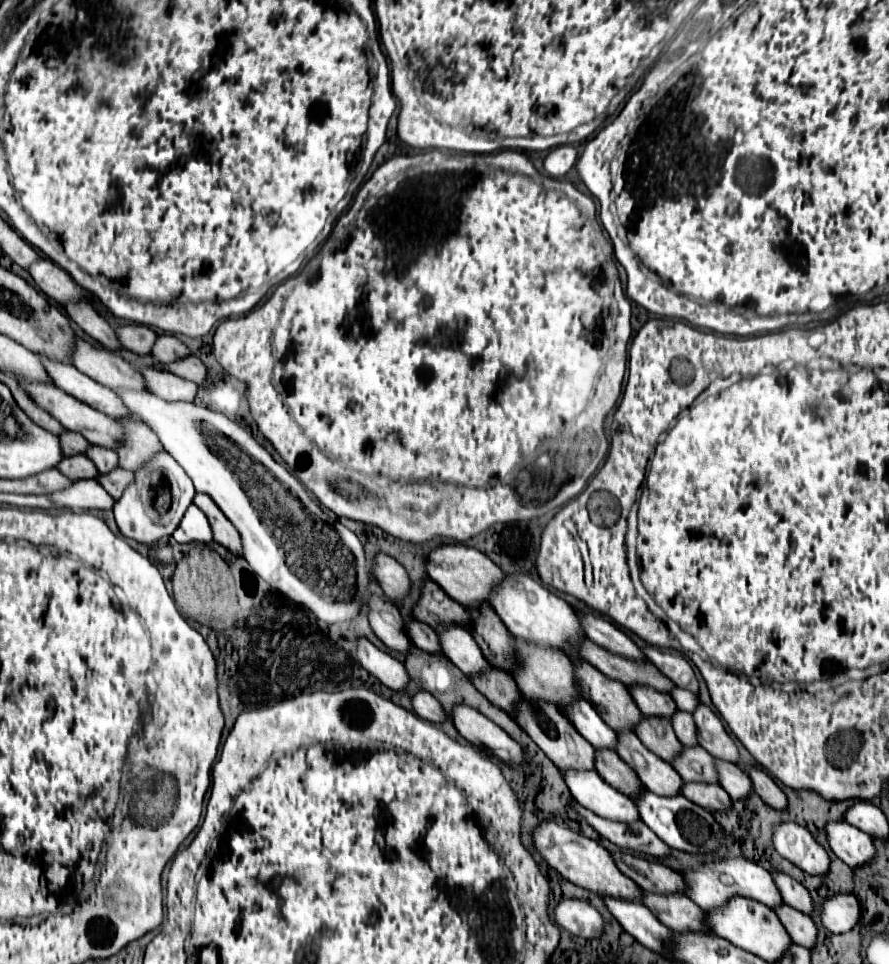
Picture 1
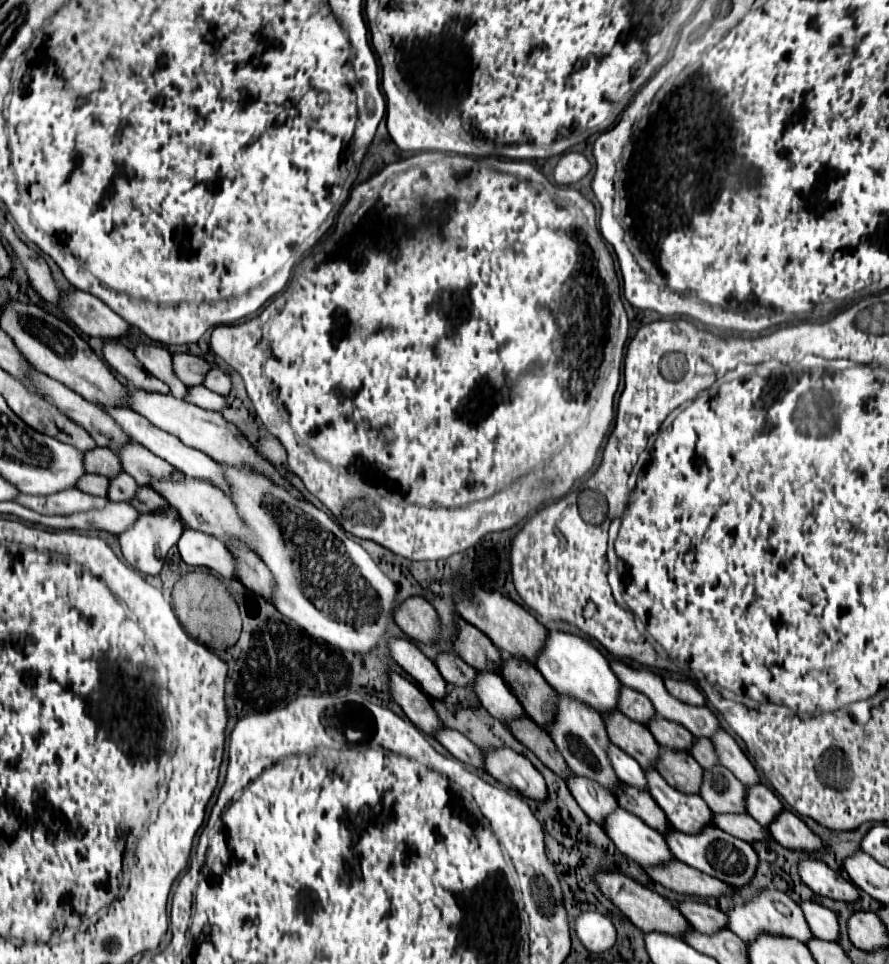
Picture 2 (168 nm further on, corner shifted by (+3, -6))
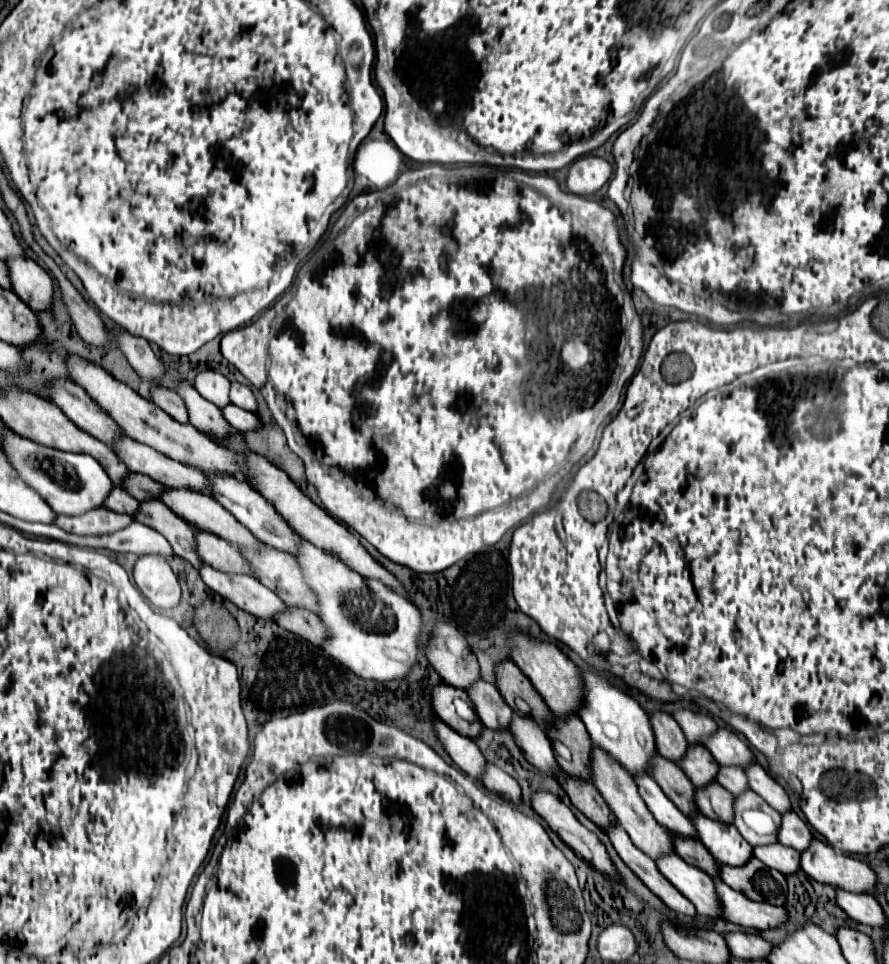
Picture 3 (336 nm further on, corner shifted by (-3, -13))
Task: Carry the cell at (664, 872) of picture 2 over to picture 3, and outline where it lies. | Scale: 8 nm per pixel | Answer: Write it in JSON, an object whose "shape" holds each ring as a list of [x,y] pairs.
{"shape":[[[716,882],[716,890],[722,902],[722,910],[728,922],[734,922],[746,930],[772,930],[788,920],[786,908],[766,902],[750,902],[744,894],[732,890],[724,882]]]}

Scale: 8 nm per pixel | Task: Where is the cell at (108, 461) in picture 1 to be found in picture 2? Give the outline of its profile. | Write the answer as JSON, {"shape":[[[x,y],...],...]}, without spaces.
{"shape":[[[122,471],[114,479],[110,479],[108,499],[114,499],[114,501],[130,501],[130,495],[134,495],[136,489],[138,489],[138,483],[130,475],[126,475]]]}

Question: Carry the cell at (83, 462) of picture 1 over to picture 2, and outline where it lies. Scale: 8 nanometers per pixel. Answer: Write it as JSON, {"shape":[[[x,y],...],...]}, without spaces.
{"shape":[[[86,473],[78,479],[76,487],[84,493],[90,495],[98,495],[98,497],[106,497],[106,477],[102,475],[94,475],[94,473]]]}

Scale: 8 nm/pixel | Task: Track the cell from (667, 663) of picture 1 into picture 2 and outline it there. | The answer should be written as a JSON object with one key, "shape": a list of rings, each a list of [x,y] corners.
{"shape":[[[666,677],[666,689],[676,697],[680,699],[682,703],[690,703],[690,705],[704,705],[706,699],[704,695],[686,679],[674,679],[674,677]]]}

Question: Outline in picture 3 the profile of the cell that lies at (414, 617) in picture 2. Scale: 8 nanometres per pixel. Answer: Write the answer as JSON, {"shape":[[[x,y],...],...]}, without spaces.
{"shape":[[[444,622],[436,624],[434,638],[426,646],[426,654],[434,670],[454,688],[468,690],[480,680],[478,660],[472,654],[466,638]]]}

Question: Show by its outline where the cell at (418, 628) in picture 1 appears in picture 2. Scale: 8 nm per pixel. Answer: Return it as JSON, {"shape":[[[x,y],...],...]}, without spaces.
{"shape":[[[440,653],[434,657],[434,665],[438,667],[440,675],[448,681],[448,683],[462,683],[464,687],[470,687],[470,683],[474,681],[476,671],[466,665],[458,655],[454,653]]]}

